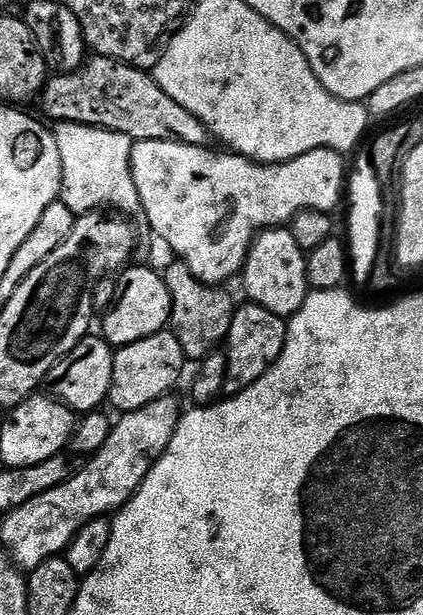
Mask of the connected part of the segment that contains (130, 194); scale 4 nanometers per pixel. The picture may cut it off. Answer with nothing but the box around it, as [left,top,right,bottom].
[54,122,141,215]

